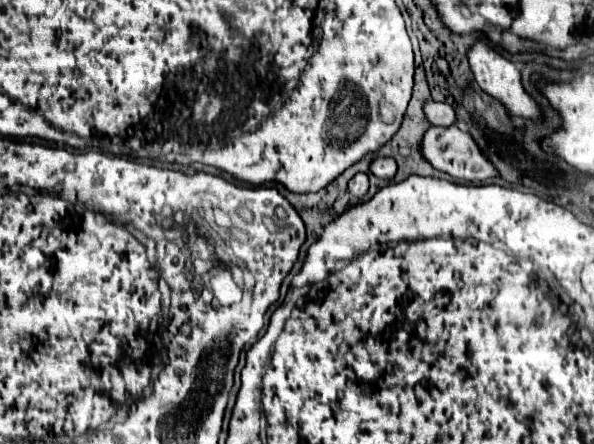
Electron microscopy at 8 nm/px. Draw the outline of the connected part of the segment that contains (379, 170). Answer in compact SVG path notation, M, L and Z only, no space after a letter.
M374 158L372 166L370 166L372 174L378 176L378 178L384 178L384 180L392 180L398 166L396 166L396 160L394 158Z

